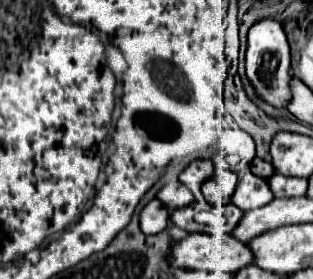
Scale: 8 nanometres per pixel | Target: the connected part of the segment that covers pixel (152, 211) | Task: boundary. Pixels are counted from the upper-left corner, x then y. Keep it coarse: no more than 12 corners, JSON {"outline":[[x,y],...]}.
{"outline":[[150,200],[140,212],[144,234],[158,234],[168,224],[168,208]]}

